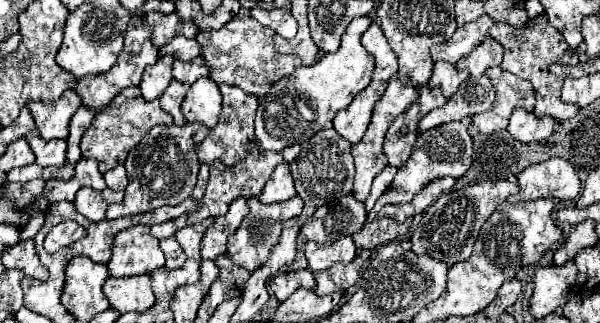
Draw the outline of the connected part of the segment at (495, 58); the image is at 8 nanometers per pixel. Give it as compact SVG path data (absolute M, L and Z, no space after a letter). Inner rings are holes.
M487 35L487 39L479 47L475 47L475 51L467 59L461 59L455 67L459 71L467 69L473 77L479 77L485 73L485 69L499 65L501 57L503 57L503 47L493 37Z

